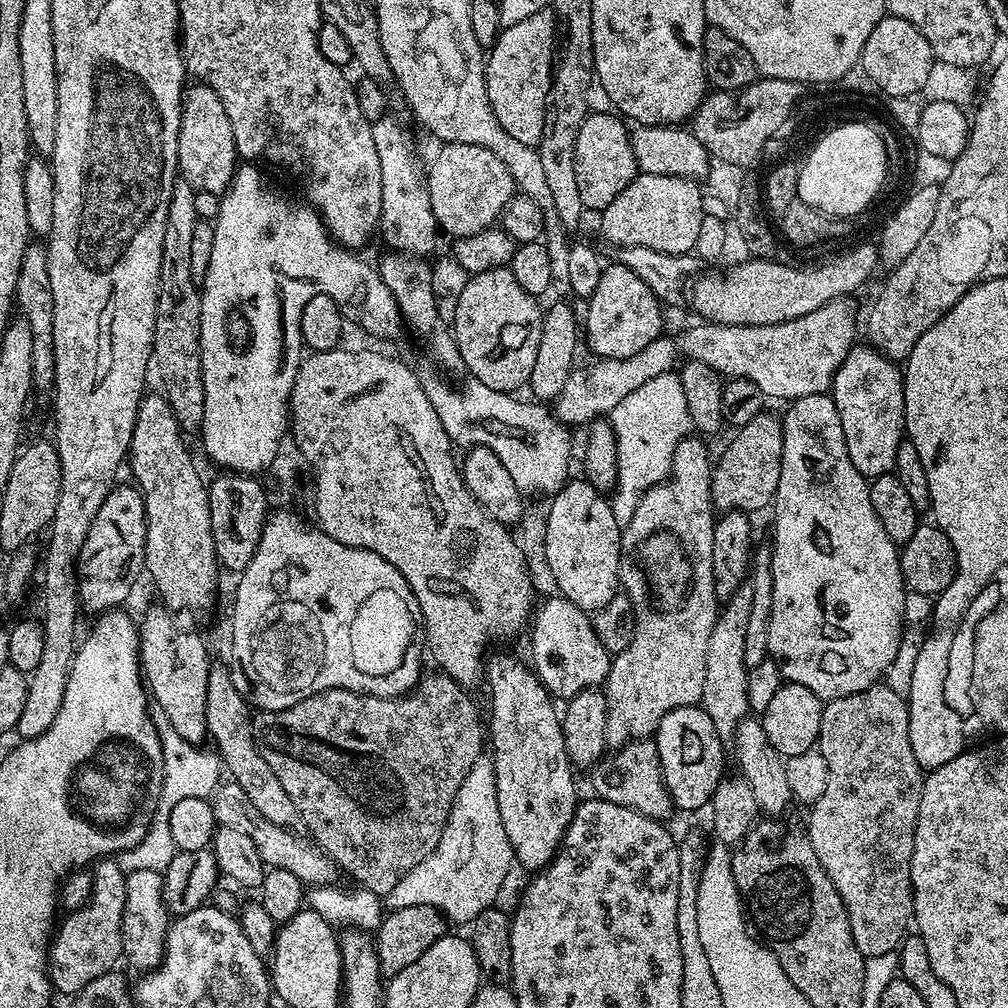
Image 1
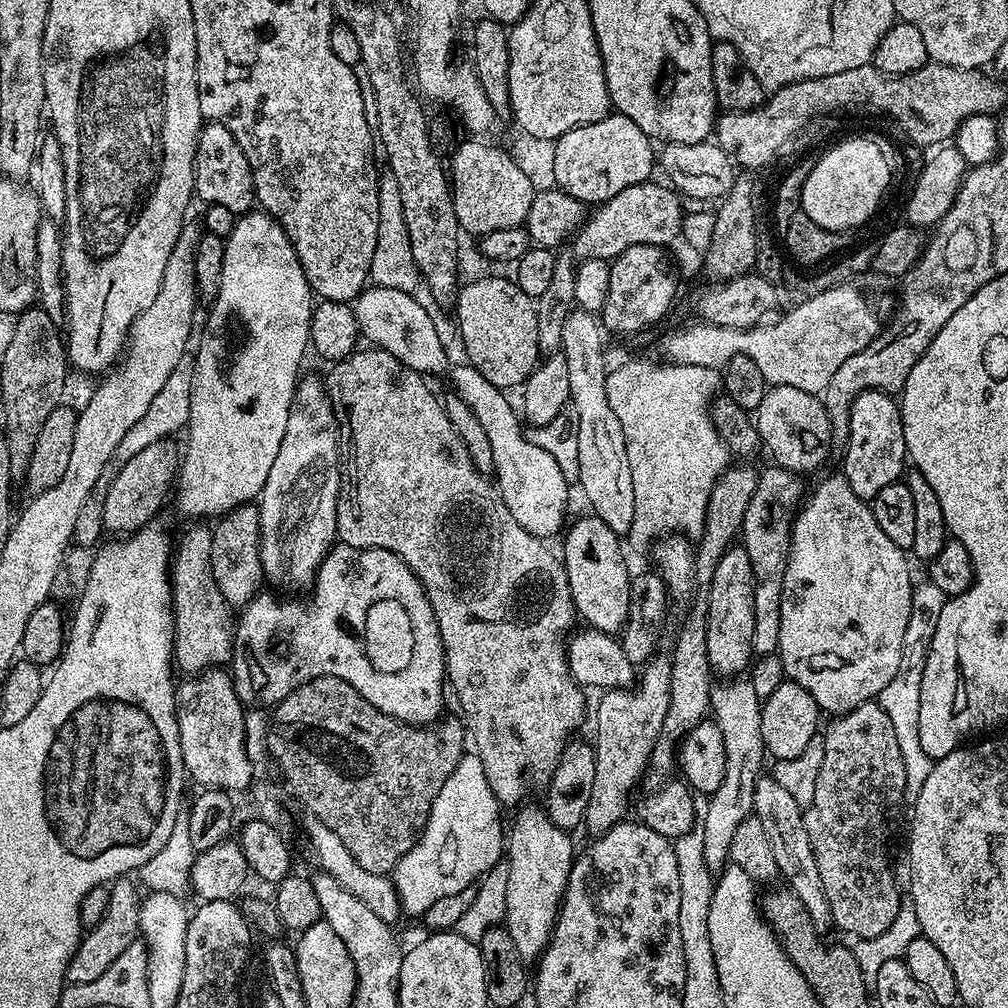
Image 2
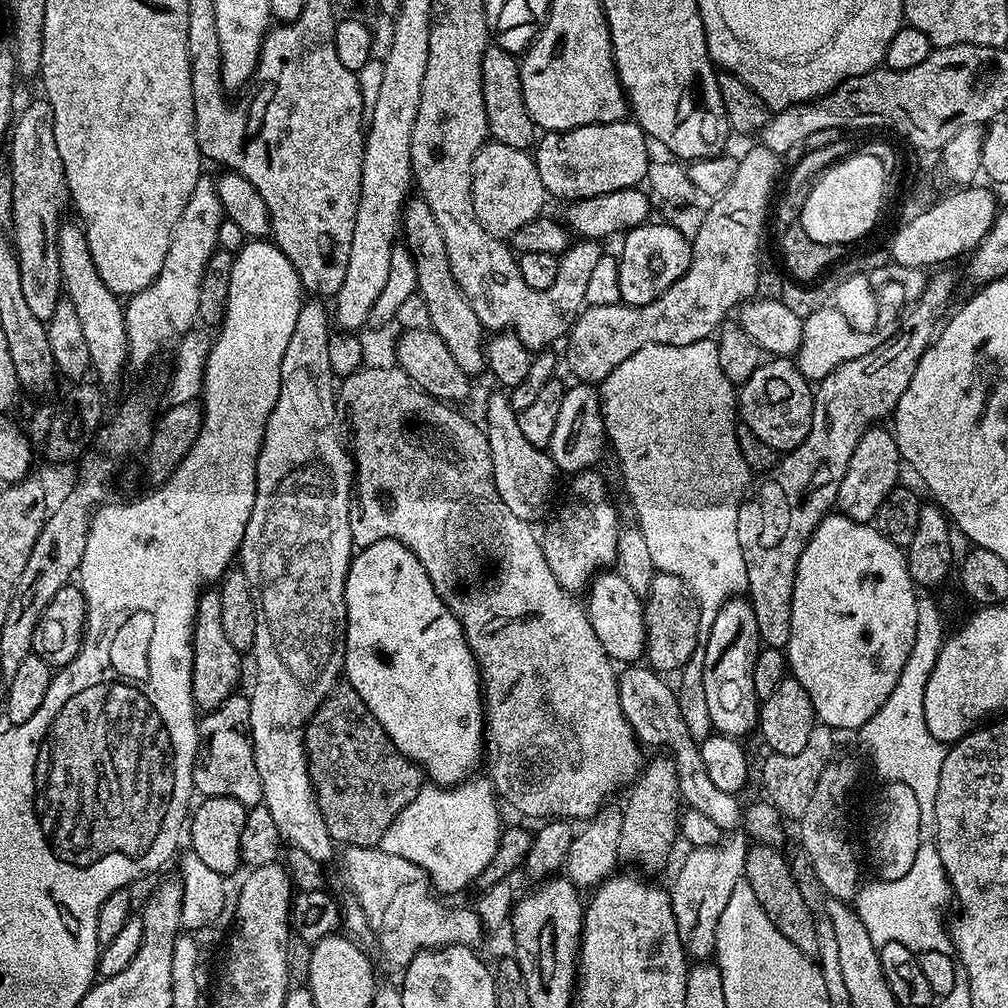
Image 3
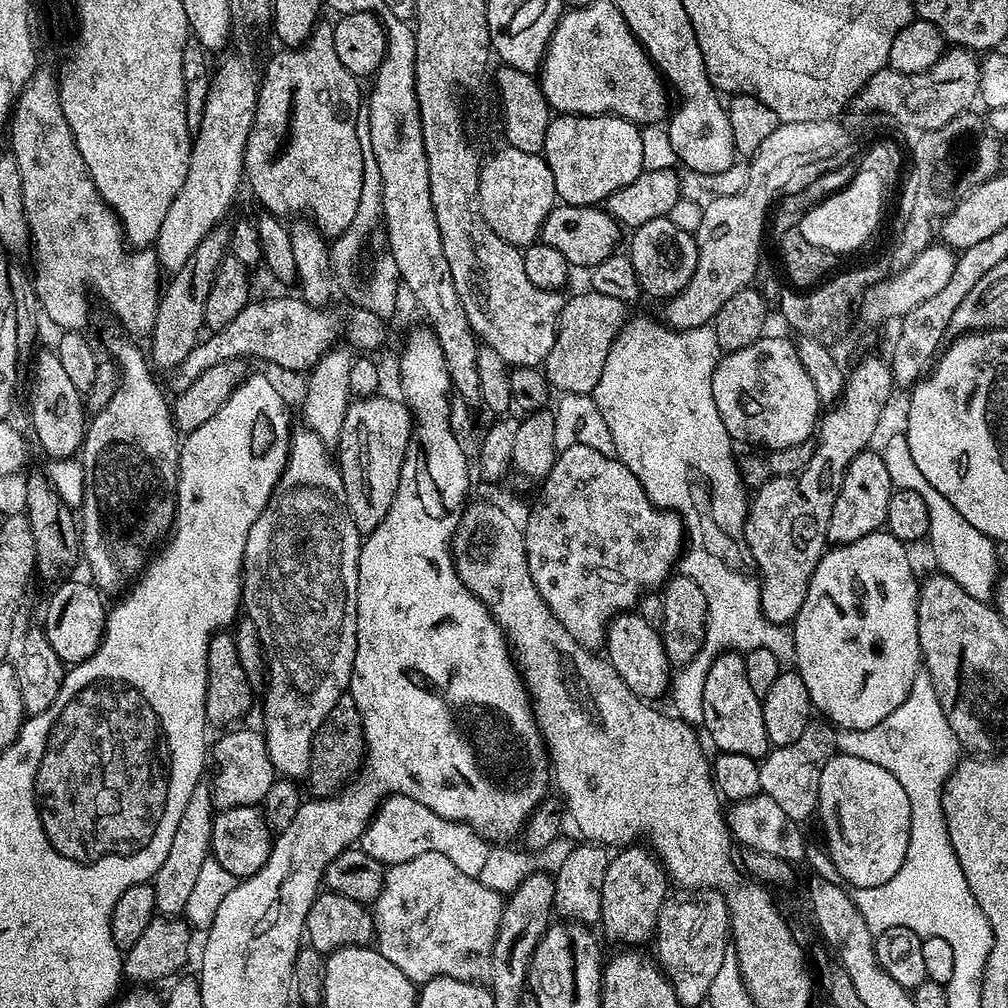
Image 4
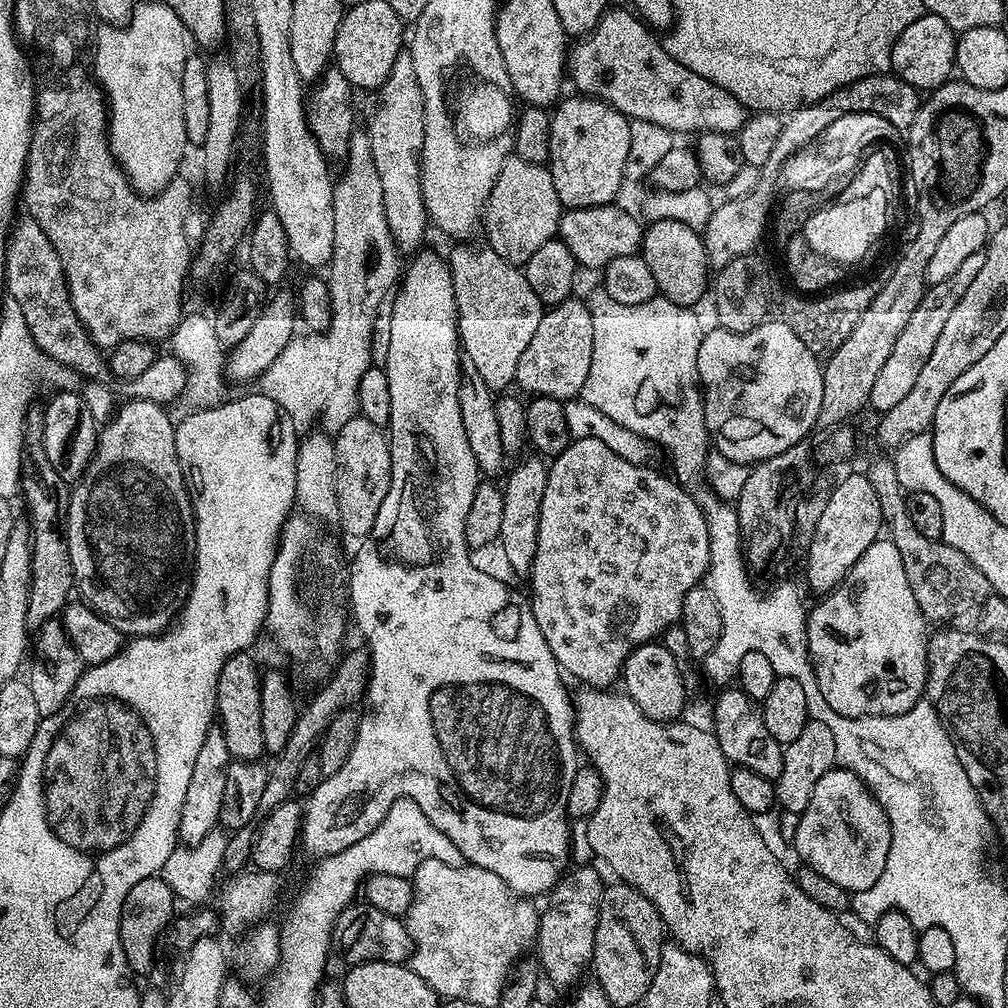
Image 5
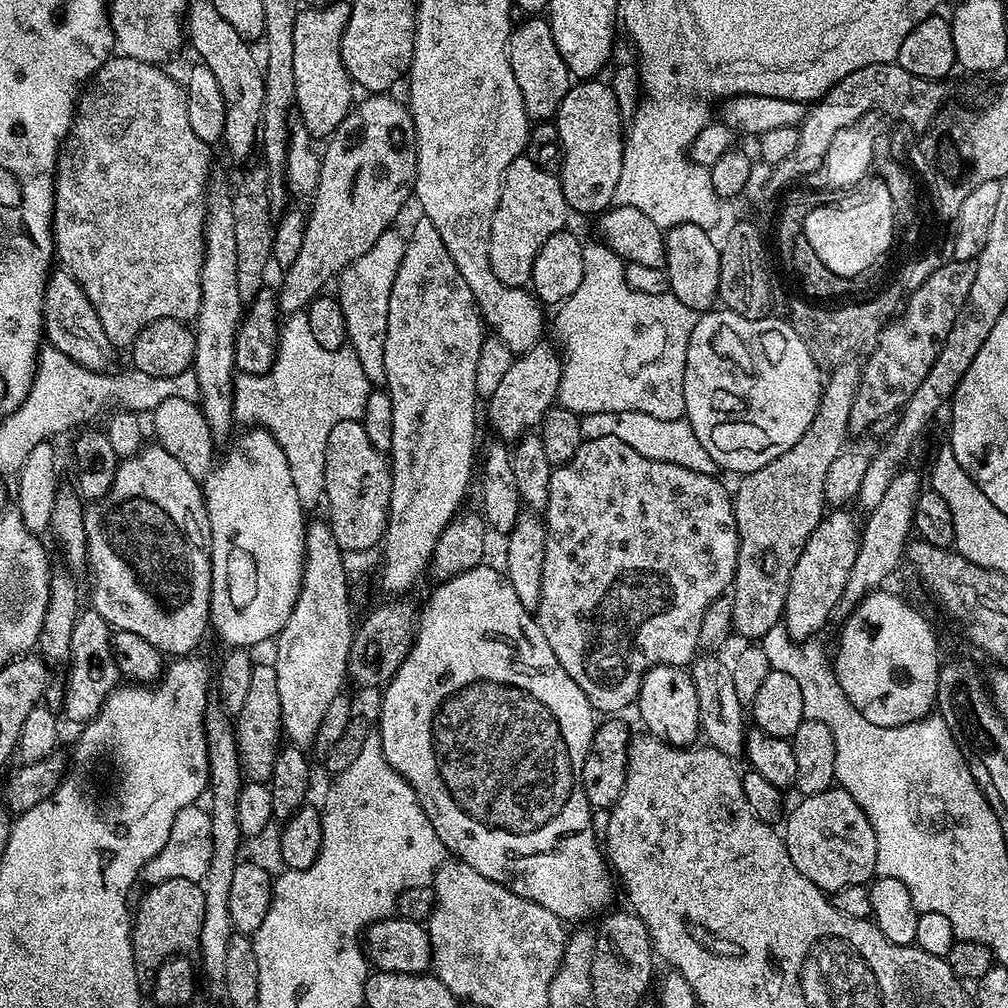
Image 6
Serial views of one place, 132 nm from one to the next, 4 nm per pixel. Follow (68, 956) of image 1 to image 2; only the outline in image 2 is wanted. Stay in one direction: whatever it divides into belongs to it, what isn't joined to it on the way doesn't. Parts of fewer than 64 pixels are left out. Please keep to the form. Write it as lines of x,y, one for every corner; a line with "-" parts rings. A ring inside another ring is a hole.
121,878
111,881
112,893
110,894
110,907
106,910
106,918
98,922
98,926
87,929
83,933
80,947
68,966
66,977
68,984
81,984
82,982
94,982
94,978
102,978
106,970
140,936
140,906
142,892
137,881
132,878

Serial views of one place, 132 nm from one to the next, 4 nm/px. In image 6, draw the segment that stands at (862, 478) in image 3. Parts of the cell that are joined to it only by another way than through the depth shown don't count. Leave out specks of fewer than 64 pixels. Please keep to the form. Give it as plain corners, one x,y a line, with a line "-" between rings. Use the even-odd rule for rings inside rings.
832,510
821,518
806,546
802,546
802,554
798,554
798,562
794,562
794,574
790,574
782,621
792,640
813,639
820,634
816,632
827,626
828,619
833,619
842,590
846,590
846,578
850,578
850,566
854,566
858,554
860,534
858,520
856,524
848,510

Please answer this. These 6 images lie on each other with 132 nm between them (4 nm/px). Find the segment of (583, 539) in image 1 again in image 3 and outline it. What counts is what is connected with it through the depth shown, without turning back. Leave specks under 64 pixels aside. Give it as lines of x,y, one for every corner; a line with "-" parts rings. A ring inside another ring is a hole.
604,570
593,576
586,592
587,596
588,621
590,626
594,626
594,634
598,634
598,642
602,642
602,650
606,650
613,662
624,666
635,665
644,656
646,642
643,599
634,594
626,578
616,570

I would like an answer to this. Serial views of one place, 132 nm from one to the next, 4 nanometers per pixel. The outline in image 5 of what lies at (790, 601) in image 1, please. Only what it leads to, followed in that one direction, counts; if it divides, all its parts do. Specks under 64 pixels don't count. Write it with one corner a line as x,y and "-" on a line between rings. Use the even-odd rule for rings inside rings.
780,318
769,319
749,332
731,332
719,326
713,327
713,329
713,332
712,329
705,331
702,342
698,346
698,374
700,375
700,387
704,398
704,417
706,418
709,433
715,437
715,451
721,452
726,458
730,458
734,462
749,466
755,466
761,460
774,458
774,454
789,452
794,445
805,439
804,435
812,427
814,429
817,427
820,418
820,407
822,406
822,390
824,389
824,370
821,361
806,348
806,344
-
881,538
875,540
854,562
854,566
846,574
846,578
833,592
821,595
816,605
811,605
808,614
808,656
812,659
812,669
818,682
818,690
822,690
822,698
838,714
843,716
900,716
910,710
925,695
928,682
928,637
930,635
929,621
924,619
922,610
914,598
914,590
910,590
910,582
906,578
906,566
902,566
902,554
898,554
898,546
892,544
891,539

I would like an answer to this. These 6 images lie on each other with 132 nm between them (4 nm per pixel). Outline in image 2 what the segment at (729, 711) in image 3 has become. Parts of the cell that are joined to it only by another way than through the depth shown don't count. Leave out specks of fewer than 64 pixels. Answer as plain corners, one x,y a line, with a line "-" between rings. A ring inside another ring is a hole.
731,546
719,559
718,566
713,571
713,584
710,586
706,654
713,673
720,678
739,677
754,659
753,638
754,584
750,554
746,554
742,546

